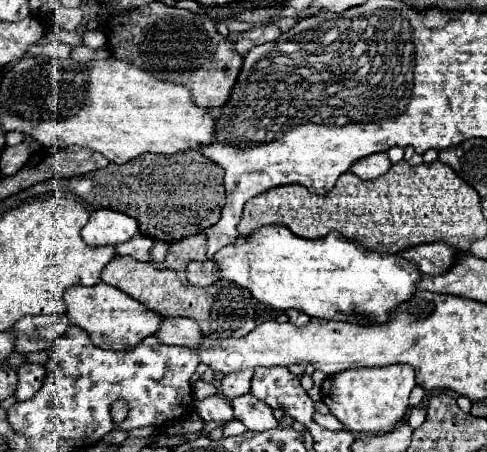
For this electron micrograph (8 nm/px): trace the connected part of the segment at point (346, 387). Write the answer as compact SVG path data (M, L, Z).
M410 365L348 369L324 379L322 401L352 433L388 433L404 419L408 411L408 395L414 385L414 369Z

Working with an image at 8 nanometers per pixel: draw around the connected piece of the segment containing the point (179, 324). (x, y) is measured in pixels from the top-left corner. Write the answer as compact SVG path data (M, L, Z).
M162 319L156 337L166 345L200 345L202 331L194 319Z

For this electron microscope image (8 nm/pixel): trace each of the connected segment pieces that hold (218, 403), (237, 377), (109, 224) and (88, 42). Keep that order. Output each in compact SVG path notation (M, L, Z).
M212 395L212 397L206 397L204 401L200 401L196 405L196 411L206 423L228 423L234 419L230 403L222 401L222 397L218 397L218 395Z
M252 369L246 371L238 371L232 375L226 375L220 379L220 393L226 401L232 401L238 395L250 393L250 379L252 379Z
M96 209L82 229L82 239L90 247L104 247L104 245L126 243L136 233L138 233L136 219L120 211Z
M87 30L83 35L84 45L91 49L98 49L106 44L106 35L100 30Z

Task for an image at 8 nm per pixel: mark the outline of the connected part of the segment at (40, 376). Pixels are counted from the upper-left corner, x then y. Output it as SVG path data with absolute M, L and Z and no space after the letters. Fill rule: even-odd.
M22 363L18 369L18 387L14 397L18 401L32 399L36 391L42 387L44 381L44 367L42 365L32 365L32 363Z

